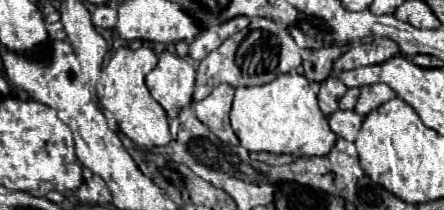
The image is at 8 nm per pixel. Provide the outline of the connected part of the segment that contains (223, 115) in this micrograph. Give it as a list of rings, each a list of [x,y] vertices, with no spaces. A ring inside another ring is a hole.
[[[217,85],[205,99],[193,103],[195,115],[209,131],[213,131],[221,141],[237,145],[237,139],[229,127],[229,109],[233,101],[233,85]]]

